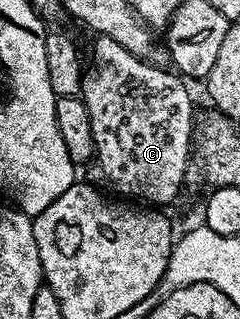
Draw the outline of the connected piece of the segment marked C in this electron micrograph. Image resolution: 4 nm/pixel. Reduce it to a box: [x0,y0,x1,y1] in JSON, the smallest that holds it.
[79,36,195,208]

